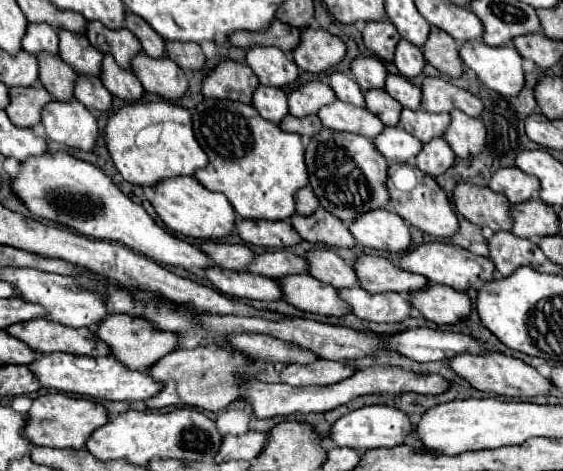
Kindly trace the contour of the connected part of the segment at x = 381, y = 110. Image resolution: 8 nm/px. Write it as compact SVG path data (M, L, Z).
M385 90L365 92L365 102L367 102L367 110L379 116L379 120L385 126L399 126L403 106L397 104L397 100L393 100Z

